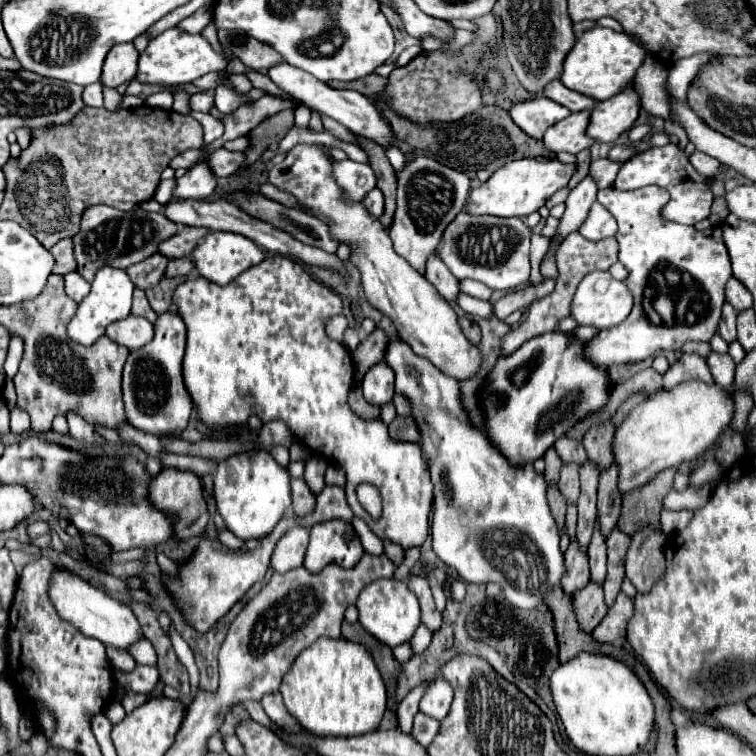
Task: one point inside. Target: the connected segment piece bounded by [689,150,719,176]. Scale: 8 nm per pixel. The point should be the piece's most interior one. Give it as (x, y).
(703, 163)

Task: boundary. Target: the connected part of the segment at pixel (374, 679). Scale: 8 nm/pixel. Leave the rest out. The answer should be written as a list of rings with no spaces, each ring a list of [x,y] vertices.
[[[321,638],[303,650],[281,680],[287,710],[317,736],[357,736],[373,732],[385,712],[385,682],[371,652],[345,638]]]

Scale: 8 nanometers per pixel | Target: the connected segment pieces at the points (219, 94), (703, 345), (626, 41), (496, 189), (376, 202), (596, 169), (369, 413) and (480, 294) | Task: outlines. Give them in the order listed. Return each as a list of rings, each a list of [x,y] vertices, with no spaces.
[[[225,87],[215,89],[215,106],[223,114],[233,113],[239,106],[250,101],[257,101],[265,93],[260,89],[253,88],[246,95],[239,96]]]
[[[685,342],[683,352],[697,352],[705,358],[711,352],[711,346],[709,346],[709,342]]]
[[[595,26],[587,32],[583,32],[577,38],[571,52],[567,54],[567,58],[563,62],[561,82],[575,92],[587,94],[587,96],[603,102],[603,100],[619,94],[633,82],[633,78],[635,78],[639,66],[645,62],[645,58],[647,58],[647,52],[643,50],[643,46],[637,44],[633,38],[629,38],[625,32]]]
[[[539,156],[539,158],[521,158],[501,166],[493,176],[481,184],[479,188],[471,190],[467,202],[467,214],[475,216],[499,216],[499,218],[523,218],[537,212],[559,188],[565,188],[569,178],[575,172],[575,164],[561,164],[555,158]]]
[[[373,188],[367,196],[365,196],[365,200],[363,200],[363,204],[365,204],[365,208],[375,216],[375,218],[379,218],[381,214],[383,214],[383,210],[385,210],[385,200],[383,200],[383,192],[379,190],[379,188]]]
[[[609,158],[605,160],[595,160],[589,168],[589,174],[595,176],[595,180],[599,182],[597,186],[599,188],[607,188],[607,186],[613,186],[615,178],[617,178],[617,172],[621,170],[623,162],[611,162]]]
[[[353,388],[351,394],[349,394],[349,406],[353,412],[357,412],[361,418],[365,420],[371,420],[371,418],[377,418],[379,416],[379,406],[373,406],[369,404],[365,398],[363,398],[363,392],[361,388]]]
[[[467,278],[465,280],[459,280],[459,288],[461,288],[461,292],[471,294],[471,296],[481,298],[481,300],[489,300],[491,294],[493,294],[493,290],[487,288],[485,284],[481,284],[477,280],[467,280]]]

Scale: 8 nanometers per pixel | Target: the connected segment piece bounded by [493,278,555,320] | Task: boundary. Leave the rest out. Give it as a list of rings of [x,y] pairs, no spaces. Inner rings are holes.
[[[543,278],[541,282],[529,282],[529,286],[525,288],[519,288],[515,292],[509,292],[505,294],[503,298],[499,298],[495,304],[493,304],[493,310],[497,314],[497,318],[505,320],[511,312],[515,310],[521,310],[521,308],[527,308],[531,302],[539,300],[539,298],[545,298],[547,294],[551,294],[551,290],[555,288],[555,280],[553,278]]]

